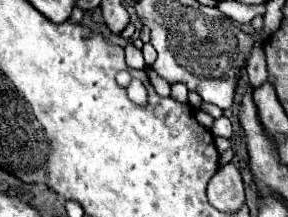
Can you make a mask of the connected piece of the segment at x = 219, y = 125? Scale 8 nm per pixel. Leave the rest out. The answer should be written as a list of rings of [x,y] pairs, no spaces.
[[[226,116],[218,118],[214,122],[214,126],[212,126],[212,134],[214,136],[222,136],[222,138],[230,138],[232,136],[232,124],[230,124],[230,120]]]

